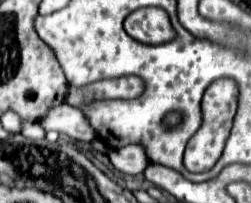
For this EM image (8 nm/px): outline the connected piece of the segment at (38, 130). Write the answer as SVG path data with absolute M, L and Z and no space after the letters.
M24 122L22 126L22 134L26 138L44 138L44 128L40 126L40 122Z

